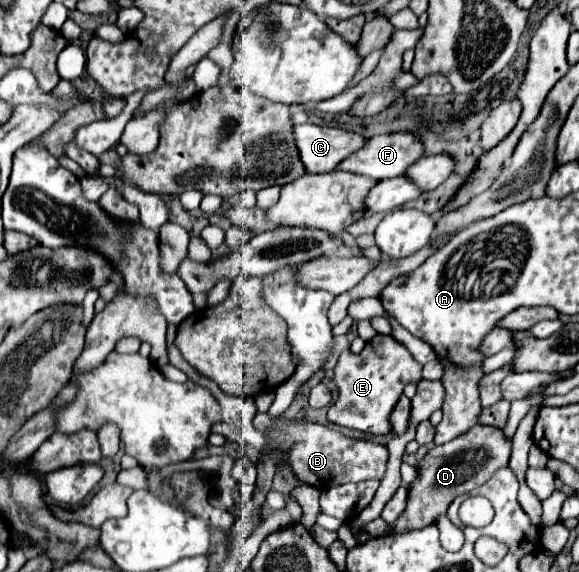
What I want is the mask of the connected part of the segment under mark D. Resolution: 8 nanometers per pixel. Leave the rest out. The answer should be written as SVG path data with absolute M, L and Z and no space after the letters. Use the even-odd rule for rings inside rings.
M476 425L468 433L452 441L432 447L422 459L422 463L418 465L420 477L410 485L408 507L400 515L400 519L390 525L390 531L400 533L406 529L422 529L434 523L434 519L440 513L446 513L454 497L480 487L492 477L496 469L508 465L510 449L512 449L510 445L512 445L512 439L506 439L502 429L490 427L490 425Z

